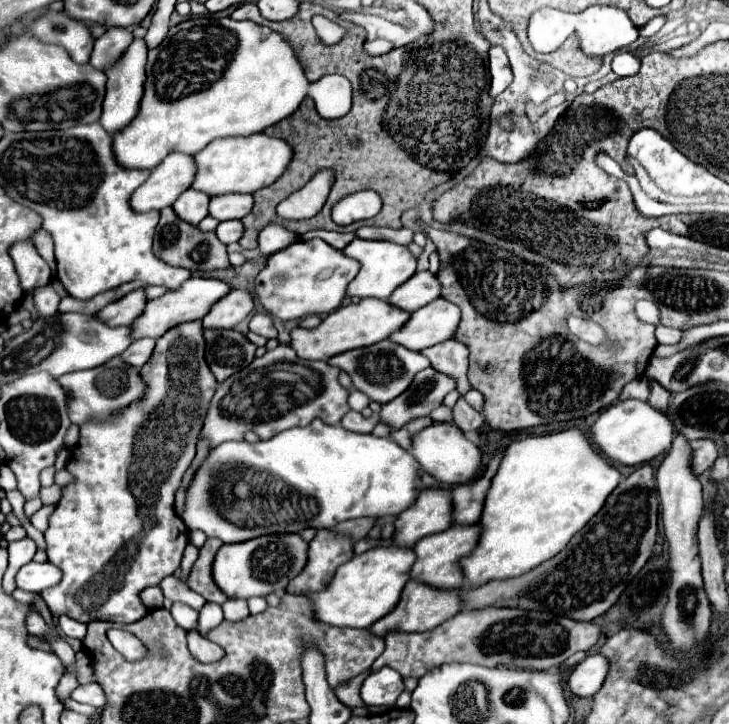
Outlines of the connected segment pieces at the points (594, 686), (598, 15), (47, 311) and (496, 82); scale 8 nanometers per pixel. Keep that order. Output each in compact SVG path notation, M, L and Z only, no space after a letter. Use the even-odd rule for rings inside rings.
M600 653L588 655L582 663L578 663L572 669L572 673L566 679L570 693L578 697L592 697L594 693L598 693L598 689L602 687L602 681L606 679L608 667L610 665L606 657L602 657Z
M594 5L576 15L562 13L558 9L544 9L544 17L548 17L548 27L552 27L552 33L560 33L560 45L566 41L566 37L576 33L580 37L582 51L592 57L602 57L602 55L614 53L618 49L628 47L630 43L634 43L638 39L638 29L632 25L632 21L626 17L626 13L622 9L608 7L608 5Z
M48 283L46 287L34 291L34 299L36 299L36 309L40 317L44 317L44 315L54 315L54 311L58 313L58 303L62 297L58 297L54 285Z
M490 47L490 95L500 95L512 81L512 69L502 47Z

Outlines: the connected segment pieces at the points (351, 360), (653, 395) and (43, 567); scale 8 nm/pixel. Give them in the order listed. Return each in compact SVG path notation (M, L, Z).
M380 341L380 343L374 343L370 347L352 349L352 351L334 355L328 359L328 365L346 371L358 391L366 393L372 401L378 401L380 405L384 405L392 399L396 399L400 393L404 393L408 389L408 385L412 383L414 375L418 371L426 369L430 363L418 351L410 351L404 345L398 345L392 341Z
M650 381L650 405L660 409L660 411L666 411L668 409L668 401L670 401L670 391L668 389L662 389L662 385L658 385L656 381Z
M30 561L26 563L18 575L16 575L16 585L24 591L32 591L32 593L40 593L48 587L54 587L58 585L58 581L62 579L62 571L52 565L50 561L46 563L36 563L36 561Z

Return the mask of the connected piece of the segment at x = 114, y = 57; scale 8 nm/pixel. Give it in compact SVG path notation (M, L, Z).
M110 27L100 39L94 41L94 51L92 51L92 57L90 57L90 65L94 65L100 71L110 69L112 65L118 63L118 59L128 49L132 39L134 37L132 37L130 29Z

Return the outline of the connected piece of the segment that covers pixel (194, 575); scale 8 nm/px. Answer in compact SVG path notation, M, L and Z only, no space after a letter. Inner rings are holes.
M208 539L204 543L204 547L200 549L200 557L188 575L188 585L202 597L212 597L212 601L224 603L228 597L216 587L216 583L212 579L212 561L214 561L220 545L222 545L222 541L218 541L218 539Z

